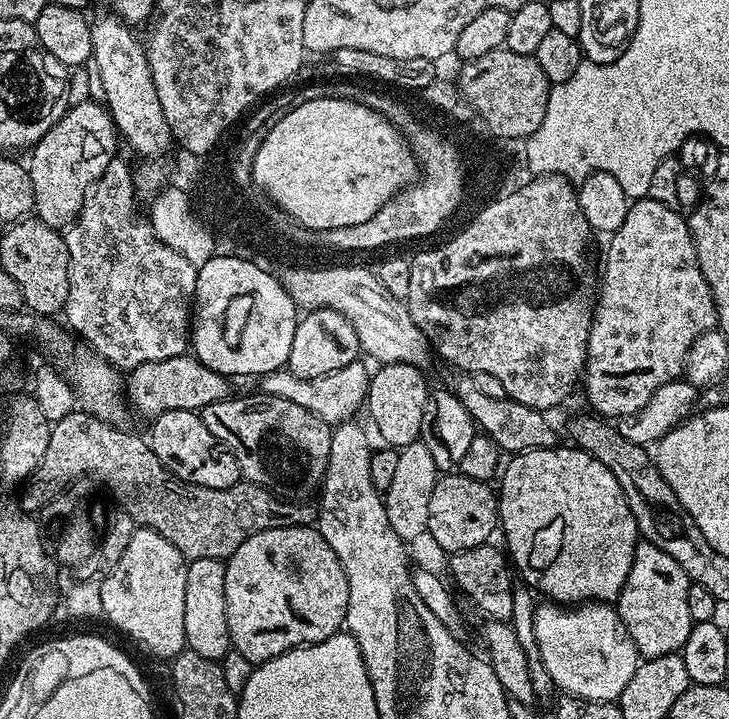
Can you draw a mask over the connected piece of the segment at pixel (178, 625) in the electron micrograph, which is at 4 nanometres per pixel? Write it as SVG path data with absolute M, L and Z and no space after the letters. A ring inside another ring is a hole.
M137 527L135 534L130 538L122 558L111 565L105 580L99 581L102 594L103 619L109 620L124 636L129 636L136 644L141 644L152 656L161 656L164 662L171 661L172 657L185 651L184 635L186 634L186 570L187 563L183 554L162 534L149 528Z

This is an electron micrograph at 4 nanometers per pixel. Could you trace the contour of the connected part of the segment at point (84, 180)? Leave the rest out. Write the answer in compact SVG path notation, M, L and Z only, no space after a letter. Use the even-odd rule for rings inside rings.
M89 98L73 104L61 120L30 149L32 157L26 160L30 182L34 186L32 207L37 220L57 230L67 229L82 210L86 194L104 174L106 166L118 155L118 133L107 107Z

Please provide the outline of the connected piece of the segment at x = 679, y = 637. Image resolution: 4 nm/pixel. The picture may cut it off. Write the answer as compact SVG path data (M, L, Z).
M647 542L637 543L626 586L622 586L614 607L641 657L658 658L683 649L693 625L690 605L686 603L689 583L682 566L666 550Z

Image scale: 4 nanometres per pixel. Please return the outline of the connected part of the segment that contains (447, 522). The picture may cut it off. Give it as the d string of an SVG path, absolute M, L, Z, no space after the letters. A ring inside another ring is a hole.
M444 474L439 477L434 486L434 494L430 494L430 514L428 515L427 535L432 536L432 540L441 548L445 554L461 552L477 548L489 543L493 539L492 531L498 528L498 496L492 492L487 483L483 480L466 478L459 474Z

